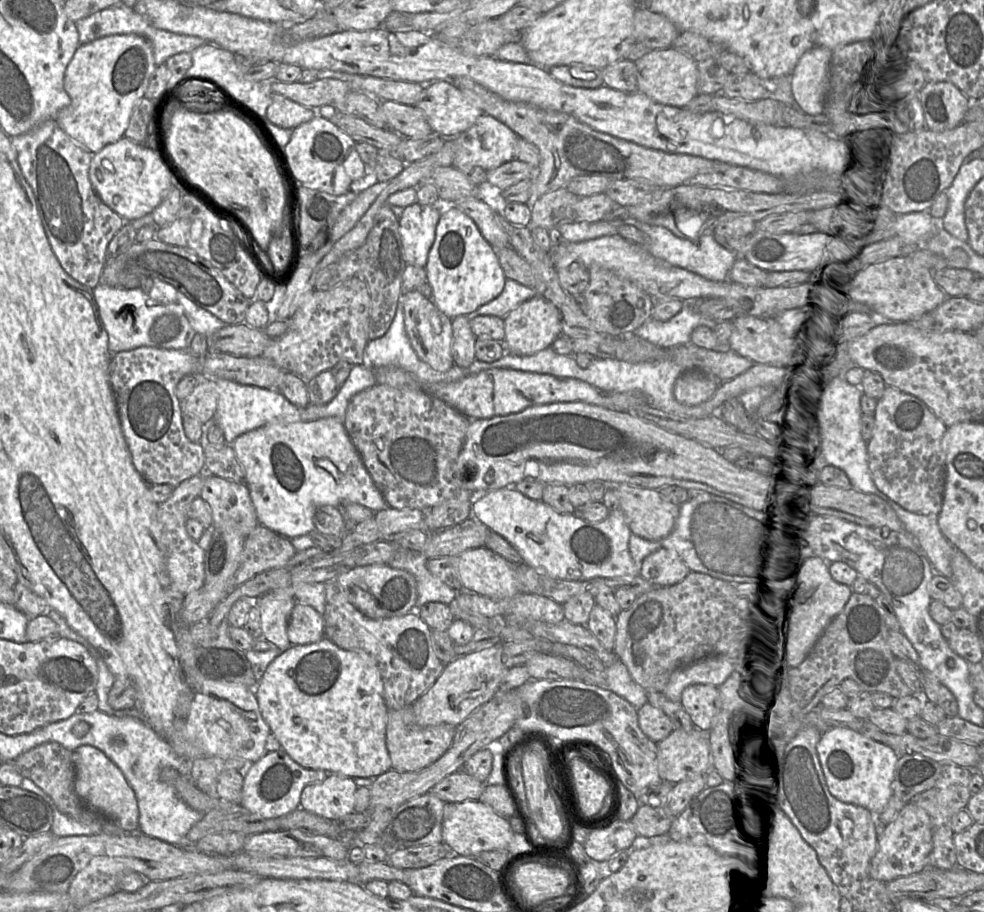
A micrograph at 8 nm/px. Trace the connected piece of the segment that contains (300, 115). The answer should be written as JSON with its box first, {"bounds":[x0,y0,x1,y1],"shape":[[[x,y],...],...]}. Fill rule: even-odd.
{"bounds":[267,94,315,129],"shape":[[[272,94],[272,103],[267,108],[267,119],[284,129],[296,127],[311,121],[315,114],[311,108],[302,106],[279,94]]]}

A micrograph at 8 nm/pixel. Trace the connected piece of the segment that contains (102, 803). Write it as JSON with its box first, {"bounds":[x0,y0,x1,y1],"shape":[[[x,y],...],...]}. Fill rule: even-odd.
{"bounds":[72,745,139,833],"shape":[[[84,745],[72,752],[74,790],[84,804],[115,822],[128,833],[139,830],[139,810],[134,791],[120,769],[99,749]]]}

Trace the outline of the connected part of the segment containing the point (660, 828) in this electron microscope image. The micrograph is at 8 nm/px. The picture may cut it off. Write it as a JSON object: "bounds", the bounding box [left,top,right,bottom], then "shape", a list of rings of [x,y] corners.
{"bounds":[630,805,675,838],"shape":[[[644,805],[638,808],[630,821],[638,836],[652,838],[668,834],[675,818],[667,805],[661,808]]]}

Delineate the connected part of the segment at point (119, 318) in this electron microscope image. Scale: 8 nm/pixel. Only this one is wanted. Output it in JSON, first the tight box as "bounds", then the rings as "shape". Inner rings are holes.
{"bounds":[93,279,226,355],"shape":[[[153,279],[149,291],[114,288],[98,284],[93,290],[99,315],[108,334],[111,355],[139,347],[189,350],[196,334],[212,335],[226,324],[219,318],[197,306],[172,285]]]}

